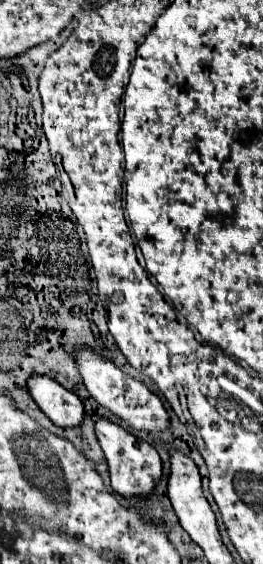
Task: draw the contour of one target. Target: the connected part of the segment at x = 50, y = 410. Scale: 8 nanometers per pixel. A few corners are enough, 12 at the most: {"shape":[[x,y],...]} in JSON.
{"shape":[[44,374],[28,378],[40,410],[62,428],[84,418],[80,398]]}

